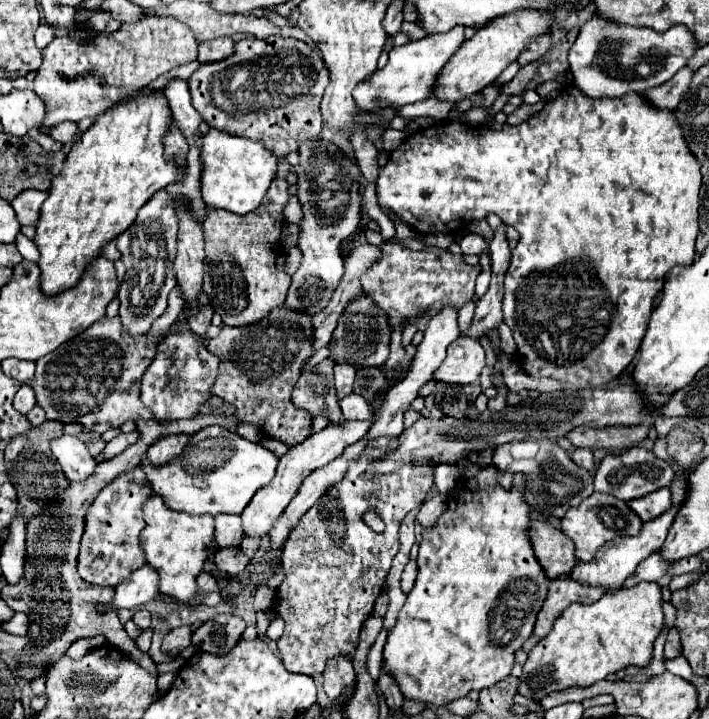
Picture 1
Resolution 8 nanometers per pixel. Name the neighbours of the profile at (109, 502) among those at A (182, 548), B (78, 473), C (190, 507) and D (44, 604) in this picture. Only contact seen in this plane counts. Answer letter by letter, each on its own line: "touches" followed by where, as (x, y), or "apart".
A: touches (142, 528)
B: apart
C: touches (143, 480)
D: touches (84, 528)

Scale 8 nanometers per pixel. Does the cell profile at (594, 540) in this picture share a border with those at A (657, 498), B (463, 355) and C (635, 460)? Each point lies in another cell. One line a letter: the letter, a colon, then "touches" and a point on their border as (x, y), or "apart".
A: touches (634, 512)
B: apart
C: touches (612, 495)

